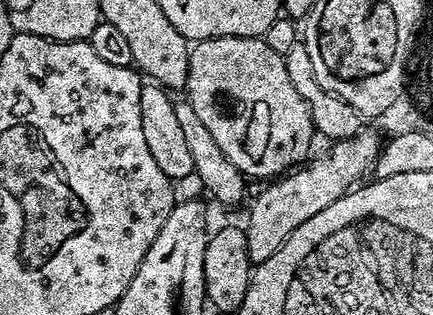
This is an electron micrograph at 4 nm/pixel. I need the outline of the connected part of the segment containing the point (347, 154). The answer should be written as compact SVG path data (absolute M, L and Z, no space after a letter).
M362 130L345 140L335 141L325 156L305 163L279 178L273 179L269 188L264 188L256 196L246 223L246 246L248 258L253 265L266 262L283 249L286 238L302 226L302 222L314 220L326 210L326 206L340 203L346 193L353 191L364 175L371 173L380 157L382 139L376 132Z

